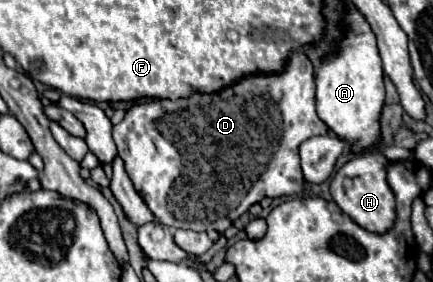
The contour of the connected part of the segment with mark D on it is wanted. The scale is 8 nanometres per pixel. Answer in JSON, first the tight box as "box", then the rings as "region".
{"box":[113,52,327,232],"region":[[[293,52],[289,56],[289,62],[285,66],[283,74],[269,74],[269,76],[247,76],[241,82],[217,92],[217,94],[193,94],[187,100],[153,100],[147,104],[137,104],[127,110],[121,124],[113,126],[113,140],[117,144],[117,152],[125,162],[125,170],[143,198],[143,202],[149,206],[149,210],[155,214],[155,218],[167,226],[175,228],[187,228],[197,232],[225,232],[245,210],[249,210],[251,204],[261,202],[265,196],[277,198],[277,196],[291,196],[299,194],[303,190],[303,174],[299,166],[299,144],[311,136],[327,134],[327,126],[319,120],[315,112],[315,76],[313,66],[309,58],[303,52]]]}

